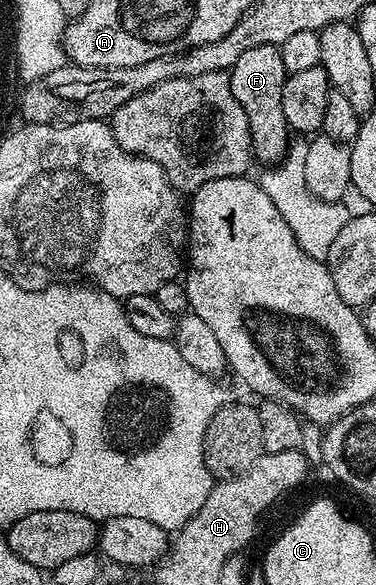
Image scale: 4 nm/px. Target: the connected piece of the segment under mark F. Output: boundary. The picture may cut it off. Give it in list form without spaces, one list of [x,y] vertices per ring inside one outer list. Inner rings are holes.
[[[273,44],[253,46],[253,50],[245,50],[241,58],[229,70],[233,98],[241,102],[249,120],[251,135],[251,154],[260,165],[270,166],[279,163],[287,154],[289,147],[289,129],[285,122],[285,114],[281,110],[281,90],[289,73],[285,70],[285,62],[281,62],[278,47]]]

